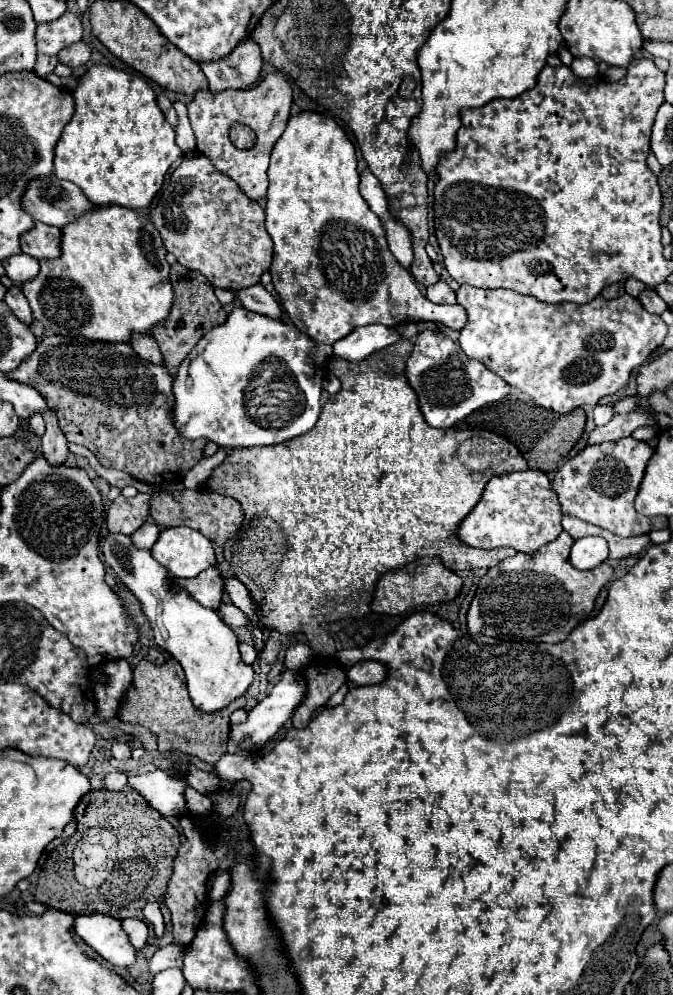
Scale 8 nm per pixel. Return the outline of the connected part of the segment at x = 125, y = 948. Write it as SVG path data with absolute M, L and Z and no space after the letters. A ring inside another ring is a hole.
M98 913L80 915L76 917L74 931L108 963L122 969L136 963L136 949L130 945L118 919Z

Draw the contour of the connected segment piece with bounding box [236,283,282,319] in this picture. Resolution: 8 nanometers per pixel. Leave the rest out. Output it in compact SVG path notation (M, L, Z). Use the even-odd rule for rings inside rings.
M262 283L246 287L244 291L238 291L236 297L240 299L242 307L248 311L254 311L254 313L260 313L272 319L282 319L282 309L278 301L262 287Z

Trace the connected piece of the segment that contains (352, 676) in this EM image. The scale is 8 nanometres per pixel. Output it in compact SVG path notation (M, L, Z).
M358 661L346 671L346 677L352 685L374 685L380 683L386 675L386 667L378 661Z

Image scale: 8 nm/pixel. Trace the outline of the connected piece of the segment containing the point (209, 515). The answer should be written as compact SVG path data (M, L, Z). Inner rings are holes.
M198 487L194 491L184 489L174 495L168 495L164 491L154 493L150 515L162 529L172 525L188 525L190 529L204 533L216 545L224 545L224 541L236 533L236 529L244 519L244 513L240 509L240 503L236 503L236 499L228 499L224 495L212 495L210 491L204 491L204 487Z

